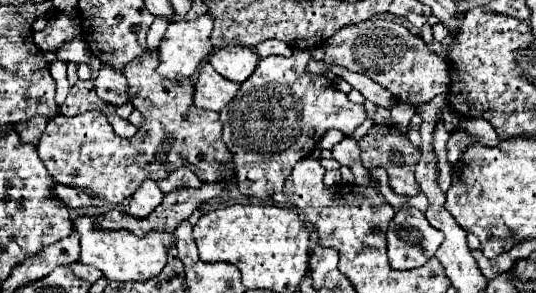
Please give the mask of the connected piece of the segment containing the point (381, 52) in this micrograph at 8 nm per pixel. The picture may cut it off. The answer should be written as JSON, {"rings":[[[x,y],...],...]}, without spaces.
{"rings":[[[367,20],[345,26],[327,40],[325,52],[325,62],[369,76],[373,82],[385,86],[393,98],[411,106],[429,102],[435,94],[447,94],[449,88],[447,60],[433,54],[419,36],[393,20]]]}

